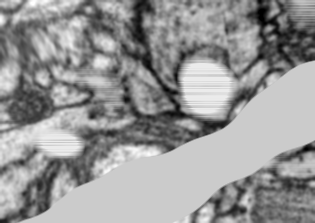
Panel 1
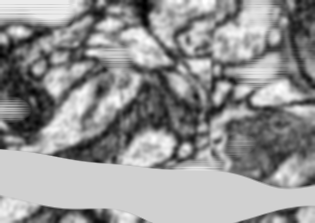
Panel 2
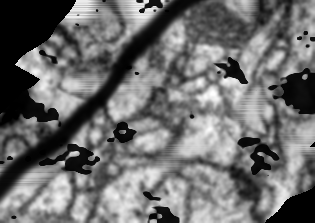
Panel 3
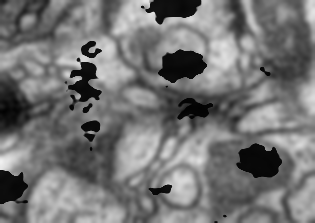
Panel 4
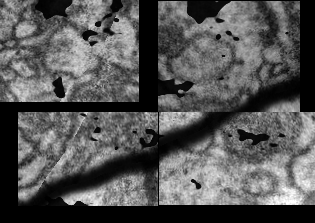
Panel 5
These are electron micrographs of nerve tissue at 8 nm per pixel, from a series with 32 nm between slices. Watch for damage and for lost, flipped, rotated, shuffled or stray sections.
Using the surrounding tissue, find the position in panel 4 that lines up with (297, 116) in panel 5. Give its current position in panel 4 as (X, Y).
(290, 161)

